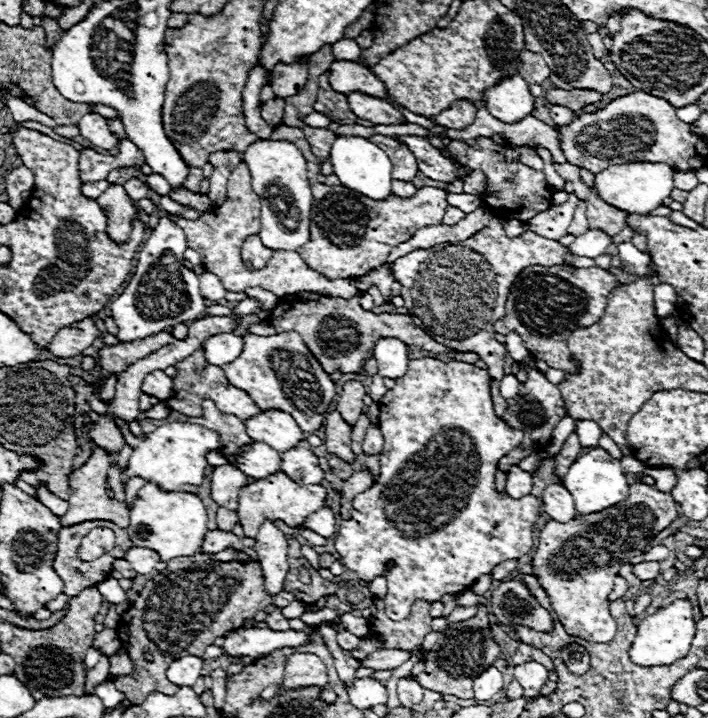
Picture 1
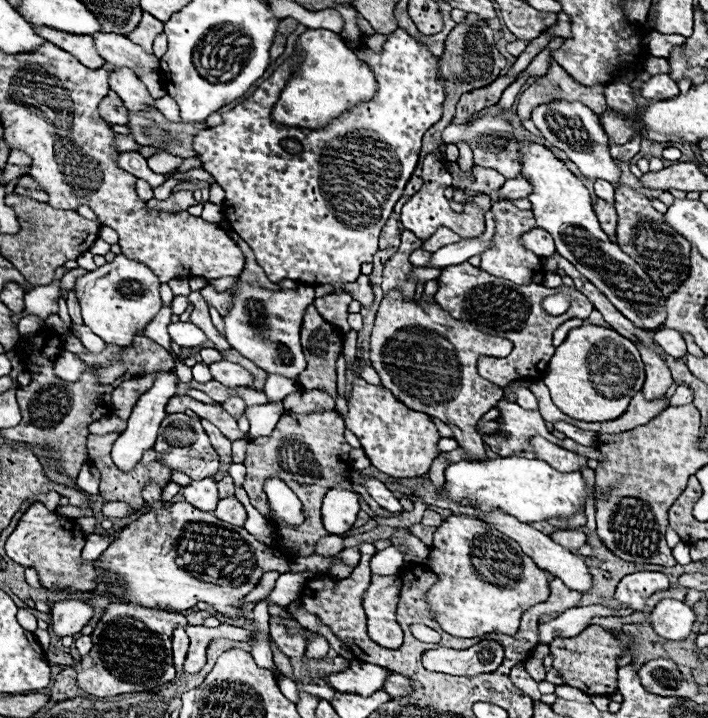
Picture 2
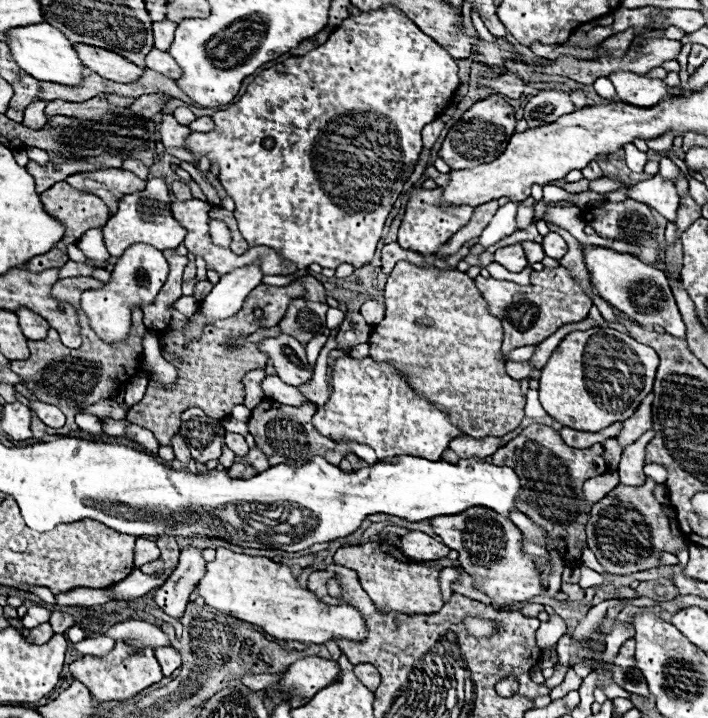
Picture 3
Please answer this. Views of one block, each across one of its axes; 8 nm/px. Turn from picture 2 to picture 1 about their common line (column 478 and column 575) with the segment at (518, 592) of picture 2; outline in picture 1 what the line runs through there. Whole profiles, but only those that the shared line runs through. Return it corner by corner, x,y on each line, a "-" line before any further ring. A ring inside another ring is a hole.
632,484
630,498
620,502
620,506
612,506
608,510
602,510
600,514
580,516
572,522
548,520
544,524
540,532
540,542
532,556
532,574
538,578
538,584
544,588
544,592
552,598
556,616
568,634
590,640
590,642
608,642
614,638
616,622
608,612
608,604
610,604
608,594
614,588
614,576
618,576
618,570
622,564
642,554
646,550
646,544
652,540
652,536
668,528
668,524
674,522
676,516
678,512
676,512
676,502
672,494
660,492
658,488
648,484

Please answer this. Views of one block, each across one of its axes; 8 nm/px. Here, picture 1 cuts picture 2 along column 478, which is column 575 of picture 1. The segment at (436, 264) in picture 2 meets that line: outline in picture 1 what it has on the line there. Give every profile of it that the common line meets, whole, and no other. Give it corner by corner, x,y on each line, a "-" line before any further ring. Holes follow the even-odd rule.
586,230
582,236
578,236
574,240
574,244
570,246
572,254
576,256
586,256
586,258
596,258
600,254
604,254
604,250
612,244
612,236
604,234
604,230

